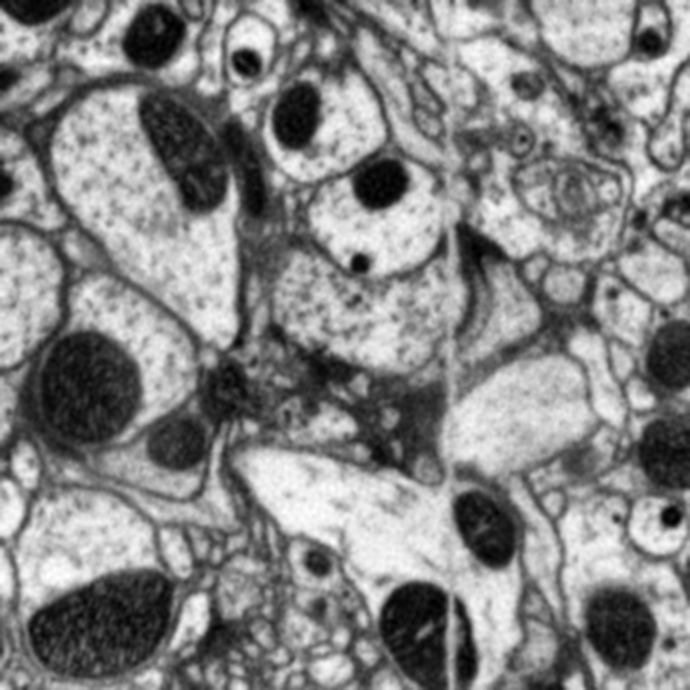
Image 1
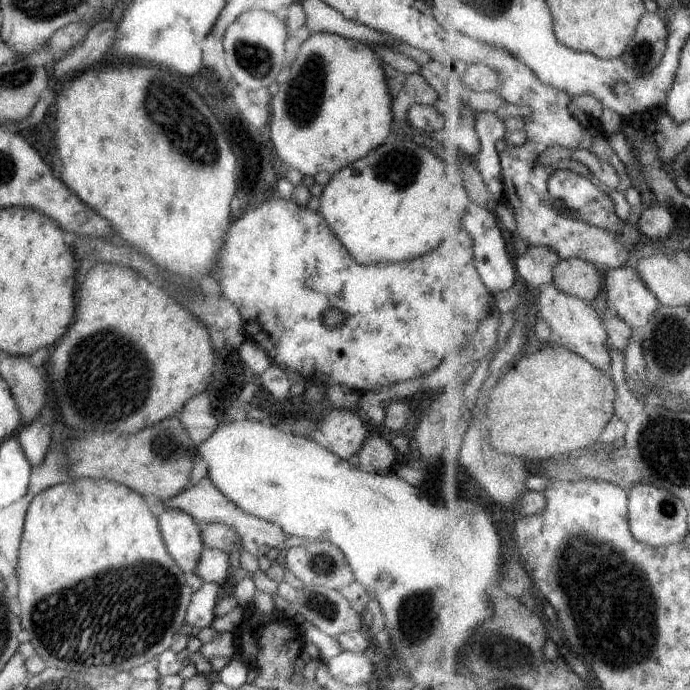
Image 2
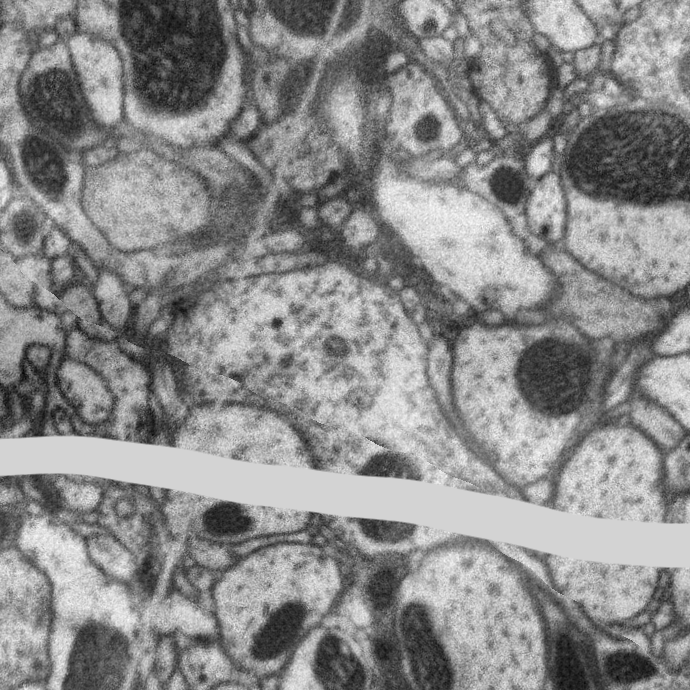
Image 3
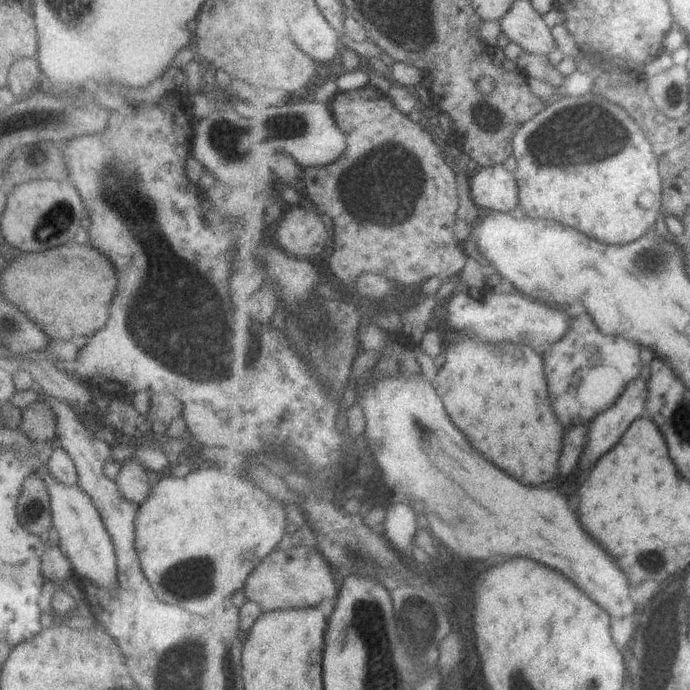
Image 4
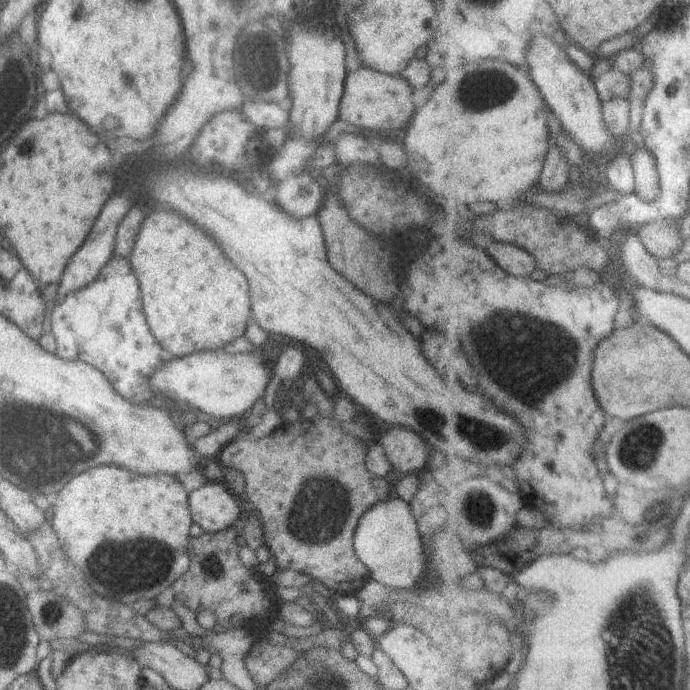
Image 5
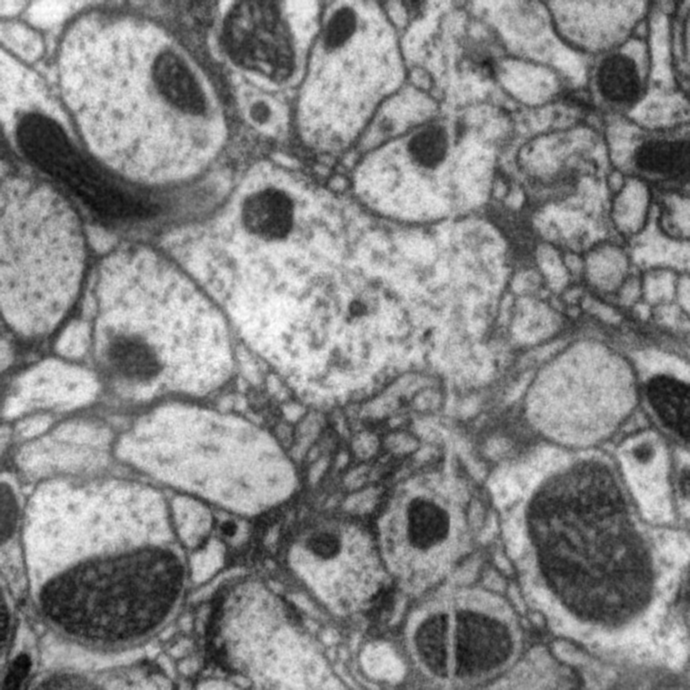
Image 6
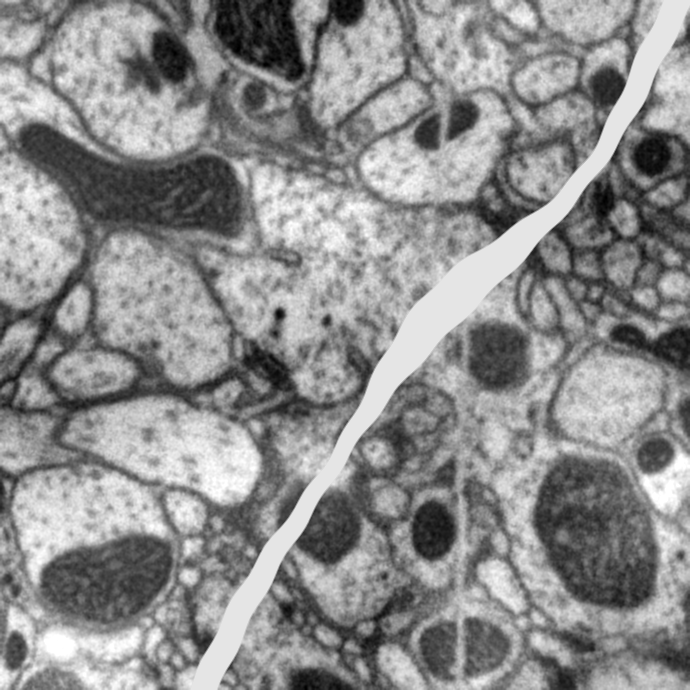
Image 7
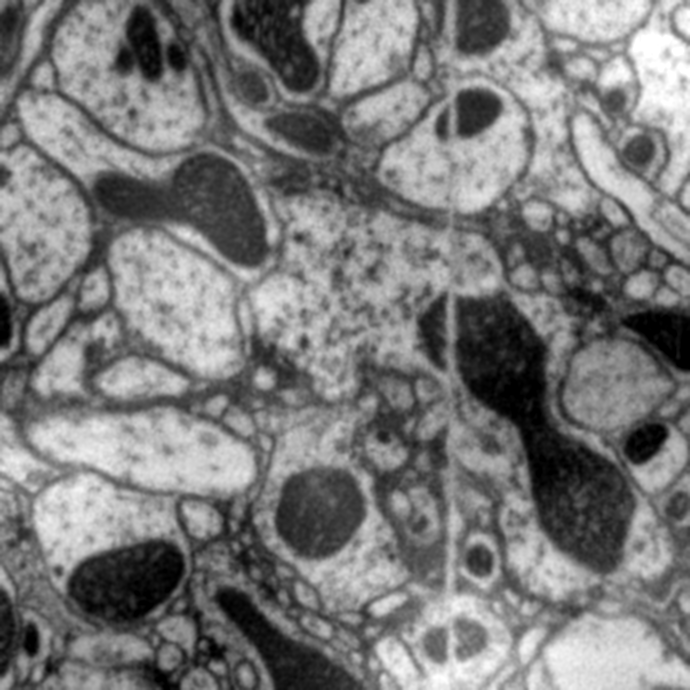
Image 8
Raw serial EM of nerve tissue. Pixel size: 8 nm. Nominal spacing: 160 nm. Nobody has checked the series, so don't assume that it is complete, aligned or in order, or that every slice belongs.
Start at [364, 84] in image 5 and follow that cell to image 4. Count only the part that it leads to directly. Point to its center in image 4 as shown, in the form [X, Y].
[299, 577]

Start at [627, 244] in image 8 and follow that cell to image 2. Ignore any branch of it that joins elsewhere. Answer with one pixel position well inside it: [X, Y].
[579, 278]

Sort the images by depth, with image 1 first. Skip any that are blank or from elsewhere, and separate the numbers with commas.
1, 2, 3, 6, 7, 8, 4, 5

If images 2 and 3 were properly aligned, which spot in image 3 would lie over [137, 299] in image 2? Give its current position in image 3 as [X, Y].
[516, 434]

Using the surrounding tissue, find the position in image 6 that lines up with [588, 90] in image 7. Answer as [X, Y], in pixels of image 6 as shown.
[597, 96]

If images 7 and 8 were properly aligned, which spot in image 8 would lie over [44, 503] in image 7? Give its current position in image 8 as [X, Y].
[57, 512]

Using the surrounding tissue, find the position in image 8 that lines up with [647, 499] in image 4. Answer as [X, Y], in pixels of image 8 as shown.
[32, 216]

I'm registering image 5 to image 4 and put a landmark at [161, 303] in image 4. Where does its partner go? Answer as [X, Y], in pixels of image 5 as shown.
[532, 372]

